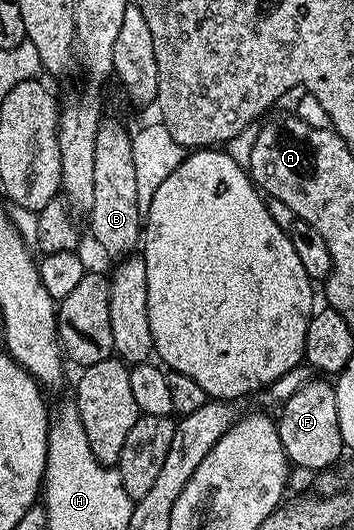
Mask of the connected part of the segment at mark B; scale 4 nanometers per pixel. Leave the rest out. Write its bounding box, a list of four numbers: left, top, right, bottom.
[88,118,144,258]

